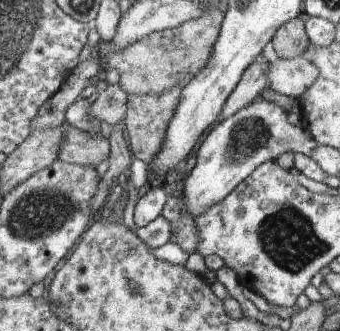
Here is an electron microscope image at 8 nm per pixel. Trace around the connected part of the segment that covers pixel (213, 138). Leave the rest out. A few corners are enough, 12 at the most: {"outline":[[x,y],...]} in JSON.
{"outline":[[259,97],[217,124],[183,176],[204,214],[263,161],[317,143]]}

